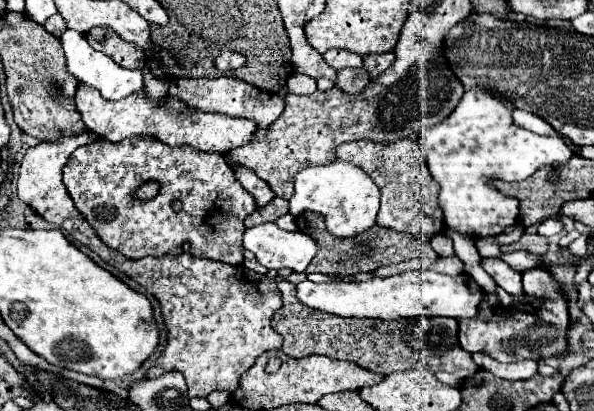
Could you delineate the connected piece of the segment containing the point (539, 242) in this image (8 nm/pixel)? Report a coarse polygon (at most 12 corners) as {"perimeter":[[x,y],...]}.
{"perimeter":[[524,233],[520,241],[504,245],[502,251],[546,253],[548,239]]}

